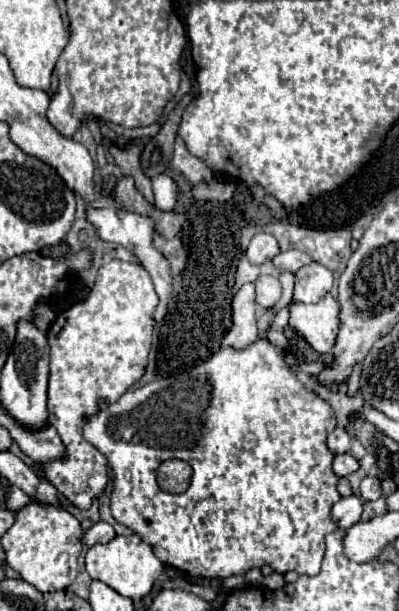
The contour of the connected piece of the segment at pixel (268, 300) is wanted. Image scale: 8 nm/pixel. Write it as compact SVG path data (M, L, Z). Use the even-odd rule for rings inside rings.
M258 276L254 282L254 288L256 288L256 302L262 308L274 306L282 294L282 284L274 276Z

